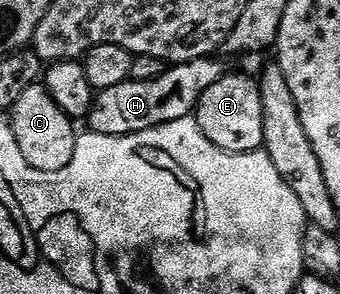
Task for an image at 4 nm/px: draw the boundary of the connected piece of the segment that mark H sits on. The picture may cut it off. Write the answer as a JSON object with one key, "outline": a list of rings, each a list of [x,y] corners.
{"outline":[[[212,55],[201,59],[193,59],[184,65],[171,65],[161,76],[152,81],[133,81],[128,79],[117,83],[117,87],[98,90],[91,108],[91,114],[85,118],[86,124],[91,124],[88,125],[90,132],[97,135],[124,137],[125,135],[133,135],[141,131],[155,129],[165,123],[173,123],[173,119],[185,119],[192,116],[195,110],[199,108],[201,95],[205,95],[205,91],[209,91],[209,87],[213,87],[213,83],[217,83],[222,77],[228,76],[229,68],[227,69],[226,63],[218,61],[217,58],[218,56]]]}

